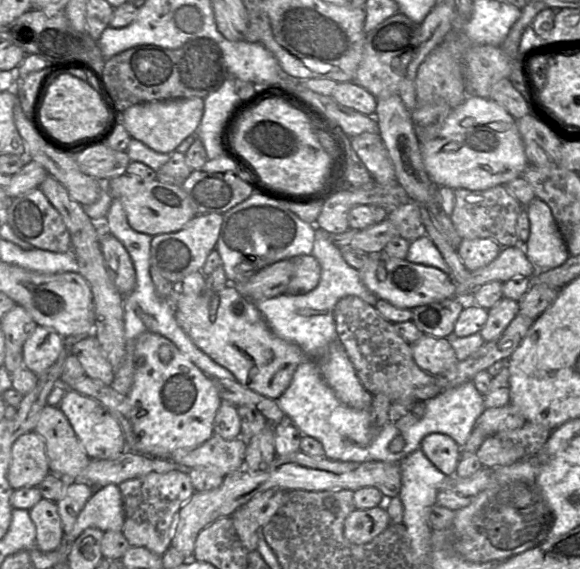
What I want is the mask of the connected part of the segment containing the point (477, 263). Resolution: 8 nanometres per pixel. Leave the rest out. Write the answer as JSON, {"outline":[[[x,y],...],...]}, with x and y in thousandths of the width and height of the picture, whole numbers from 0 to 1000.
{"outline":[[[797,420],[788,445],[803,473],[816,478],[853,457],[866,436],[850,420]]]}

